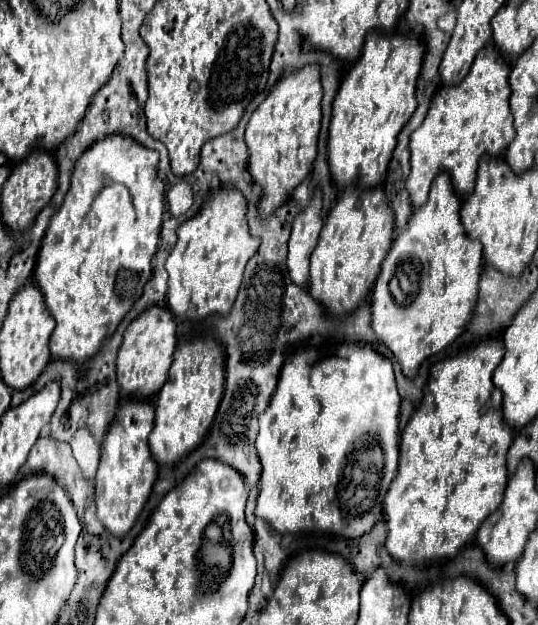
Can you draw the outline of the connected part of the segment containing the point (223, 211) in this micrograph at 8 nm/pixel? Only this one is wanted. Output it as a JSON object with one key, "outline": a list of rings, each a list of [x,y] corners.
{"outline":[[[222,186],[210,194],[200,212],[180,224],[176,244],[166,260],[168,304],[174,316],[204,318],[210,314],[228,314],[244,274],[246,262],[258,252],[260,240],[252,240],[246,222],[246,198],[236,188]]]}

